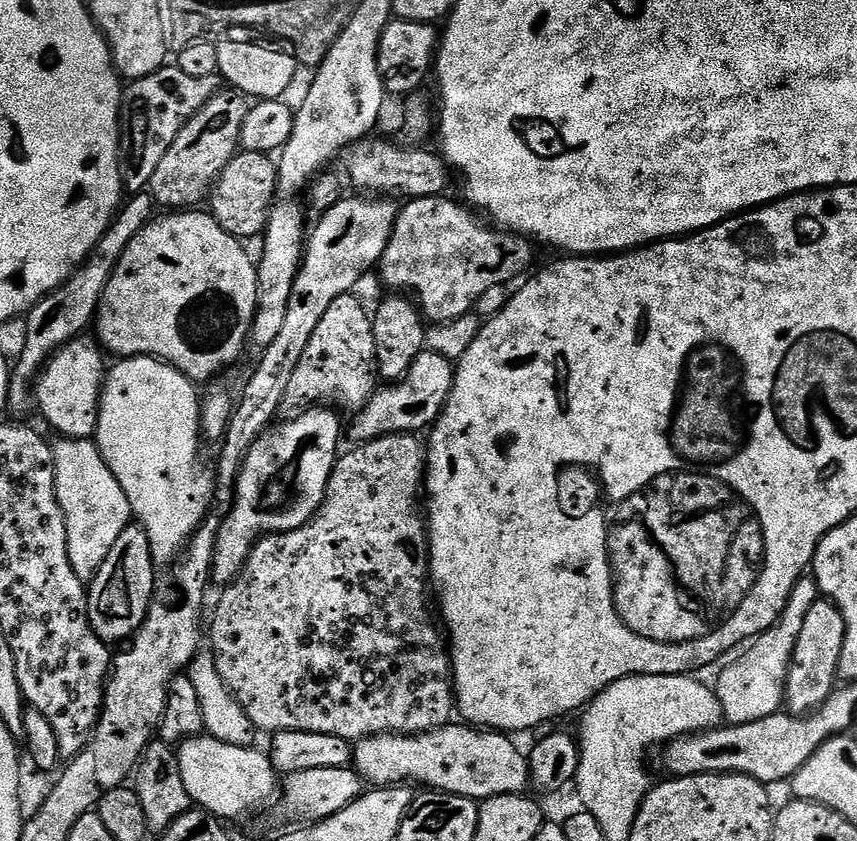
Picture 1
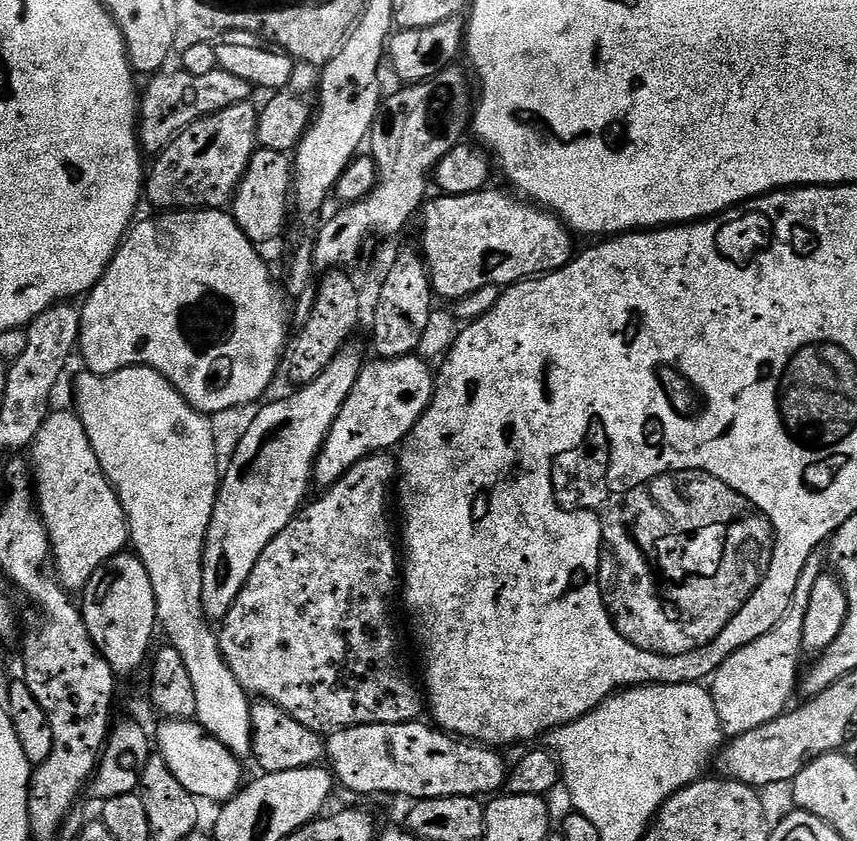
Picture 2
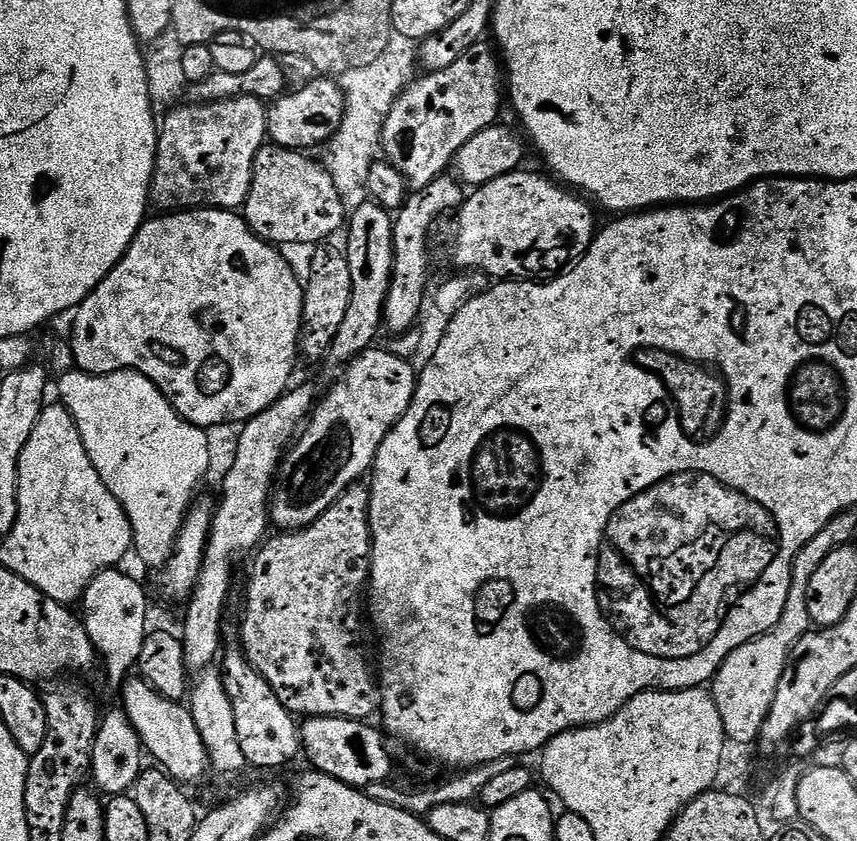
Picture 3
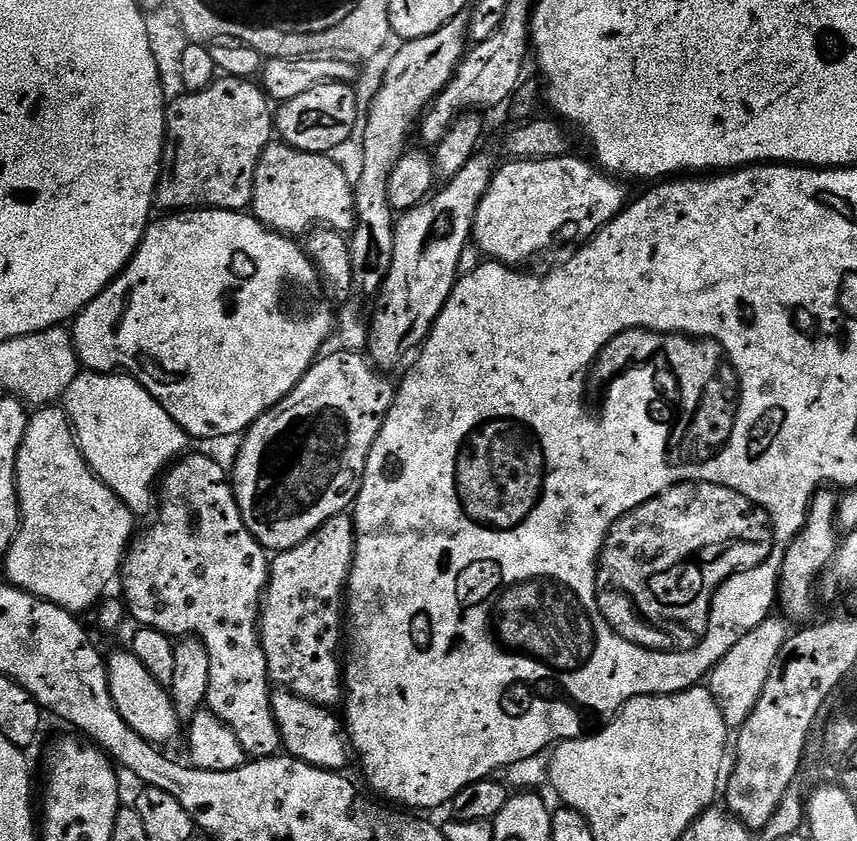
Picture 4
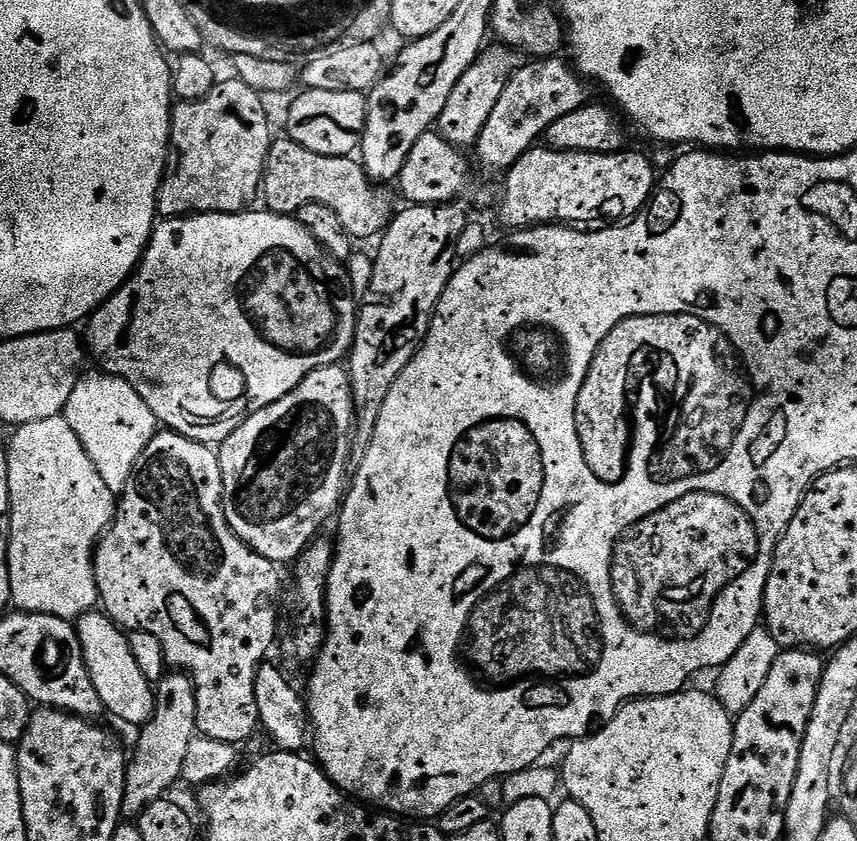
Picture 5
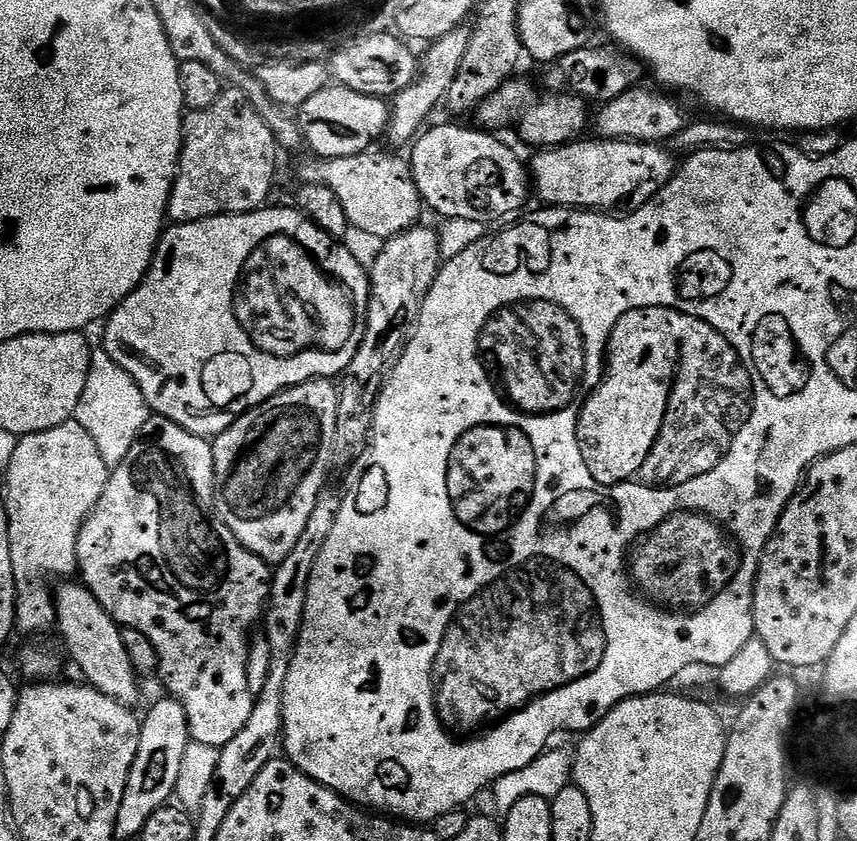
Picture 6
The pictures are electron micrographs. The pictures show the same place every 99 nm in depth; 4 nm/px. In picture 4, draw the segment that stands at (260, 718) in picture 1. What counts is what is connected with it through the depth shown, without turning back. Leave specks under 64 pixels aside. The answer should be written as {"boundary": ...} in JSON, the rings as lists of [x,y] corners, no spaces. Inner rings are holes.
{"boundary":[[[337,518],[327,520],[306,542],[294,546],[290,550],[279,553],[271,561],[270,571],[268,573],[268,590],[264,594],[264,602],[260,610],[260,627],[262,650],[266,654],[266,666],[268,667],[268,676],[273,685],[285,688],[287,692],[298,694],[315,704],[325,706],[336,706],[341,703],[345,693],[344,681],[342,679],[342,652],[340,656],[340,640],[342,644],[342,629],[346,624],[346,589],[348,587],[348,575],[352,569],[352,555],[356,552],[356,526],[351,519]]]}

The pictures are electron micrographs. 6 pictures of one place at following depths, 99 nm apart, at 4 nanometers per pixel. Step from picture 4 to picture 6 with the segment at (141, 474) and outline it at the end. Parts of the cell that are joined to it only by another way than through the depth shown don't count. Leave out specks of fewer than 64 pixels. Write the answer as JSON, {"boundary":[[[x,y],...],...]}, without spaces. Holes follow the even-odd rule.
{"boundary":[[[96,346],[92,349],[92,361],[90,362],[90,374],[86,374],[86,390],[82,390],[82,398],[78,398],[75,419],[94,438],[94,446],[98,446],[98,454],[109,466],[115,466],[130,454],[130,446],[140,437],[142,426],[146,426],[150,415],[150,409],[142,390],[110,358],[110,354],[105,352],[103,347]]]}

